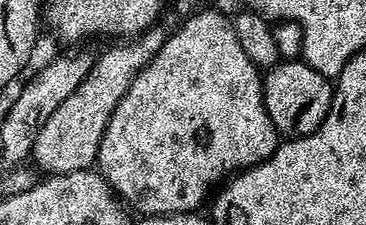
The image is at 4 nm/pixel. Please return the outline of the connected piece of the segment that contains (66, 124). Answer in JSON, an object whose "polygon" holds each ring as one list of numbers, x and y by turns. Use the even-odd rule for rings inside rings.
{"polygon":[[153,26,124,43,106,49,93,61,86,78,70,97,51,114,35,136,31,159,35,167,49,175,72,173,74,170,89,169,96,160,101,146,102,134,117,108,118,102,132,85,134,78,152,60,167,40,167,31],[118,44,124,44,122,46]]}

